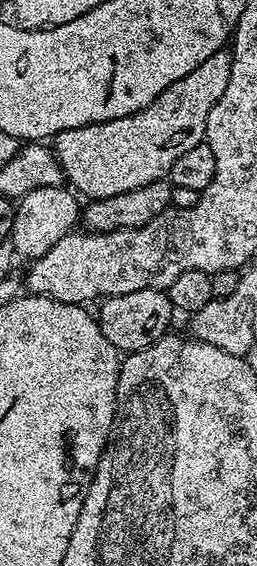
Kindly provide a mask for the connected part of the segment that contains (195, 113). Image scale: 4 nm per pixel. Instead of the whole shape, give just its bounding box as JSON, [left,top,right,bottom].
[52,51,233,201]

